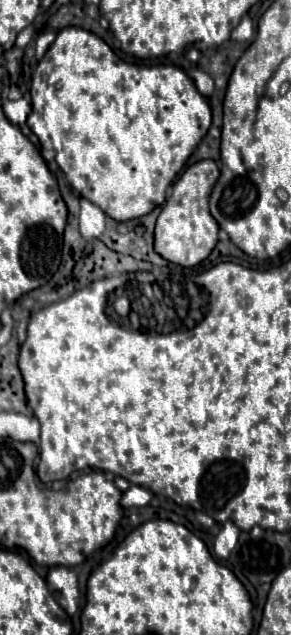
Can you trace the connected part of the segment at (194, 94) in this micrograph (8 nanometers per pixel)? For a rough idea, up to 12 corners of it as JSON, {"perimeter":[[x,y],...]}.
{"perimeter":[[60,30],[28,126],[82,198],[164,204],[212,122],[184,70]]}

